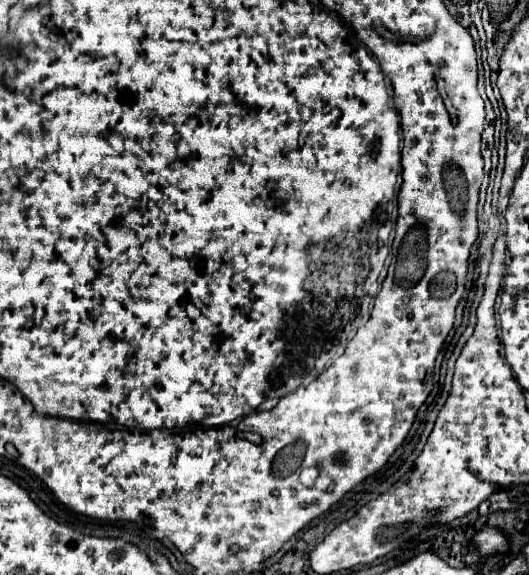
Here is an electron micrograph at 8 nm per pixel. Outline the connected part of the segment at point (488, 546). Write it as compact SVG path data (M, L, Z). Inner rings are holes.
M483 527L475 537L473 537L477 551L481 555L493 555L493 553L503 553L509 549L507 539L503 537L503 533L499 529L493 527Z

